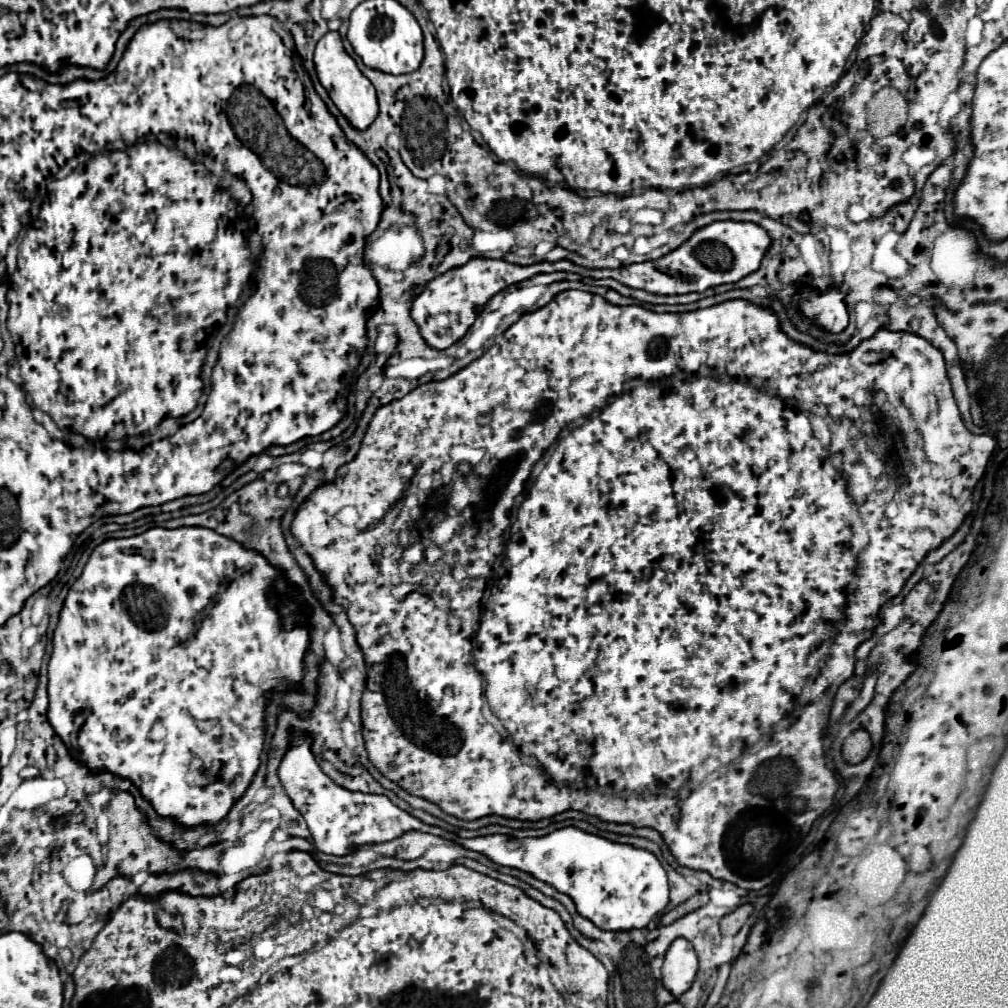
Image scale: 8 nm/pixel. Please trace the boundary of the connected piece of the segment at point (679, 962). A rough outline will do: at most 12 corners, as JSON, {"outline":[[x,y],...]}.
{"outline":[[673,941],[661,981],[675,997],[691,989],[699,963],[693,945]]}

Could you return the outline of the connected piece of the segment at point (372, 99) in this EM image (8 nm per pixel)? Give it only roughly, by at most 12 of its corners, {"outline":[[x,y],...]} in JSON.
{"outline":[[339,31],[315,49],[321,85],[357,129],[379,113],[371,81],[347,55]]}

